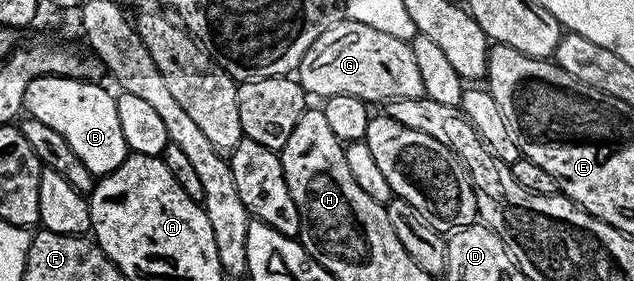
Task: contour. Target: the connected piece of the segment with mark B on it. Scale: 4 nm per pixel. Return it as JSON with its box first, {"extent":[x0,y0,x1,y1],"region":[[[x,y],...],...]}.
{"extent":[23,77,129,175],"region":[[[35,77],[29,87],[25,87],[23,92],[23,108],[33,119],[45,123],[45,127],[53,127],[69,147],[73,147],[73,152],[77,154],[77,159],[89,167],[89,171],[96,175],[111,173],[129,155],[125,135],[121,135],[121,119],[117,119],[117,103],[113,93],[107,89],[102,89],[102,84],[94,81],[78,81],[72,77]]]}

